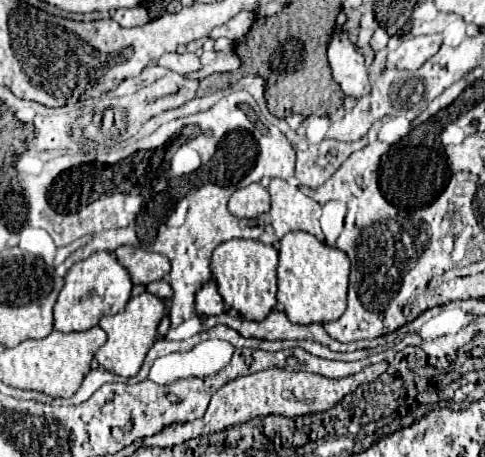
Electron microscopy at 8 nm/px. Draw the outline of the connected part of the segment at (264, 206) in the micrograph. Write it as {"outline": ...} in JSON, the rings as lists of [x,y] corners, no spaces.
{"outline":[[[249,184],[245,188],[239,188],[229,198],[229,212],[237,218],[255,218],[263,212],[267,212],[271,206],[269,192],[261,184]]]}

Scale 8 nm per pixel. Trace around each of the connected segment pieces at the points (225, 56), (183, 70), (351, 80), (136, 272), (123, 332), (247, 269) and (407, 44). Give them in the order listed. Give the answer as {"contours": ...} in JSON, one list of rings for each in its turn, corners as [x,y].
{"contours":[[[[219,52],[213,64],[203,66],[199,72],[191,74],[189,78],[199,78],[201,80],[201,78],[213,74],[213,72],[231,72],[231,70],[237,70],[239,66],[241,66],[241,60],[239,60],[239,56],[235,52]]],[[[185,52],[185,54],[163,54],[159,58],[159,64],[173,70],[173,72],[179,72],[179,74],[191,74],[195,70],[201,68],[201,62],[199,58],[193,54],[193,52]]],[[[337,30],[329,42],[329,64],[333,70],[335,82],[347,96],[361,98],[371,92],[367,80],[367,66],[357,48],[349,42],[347,34]]],[[[121,246],[115,250],[117,260],[129,270],[133,284],[151,284],[169,274],[171,262],[163,254],[147,252],[133,246]]],[[[143,292],[137,298],[131,298],[123,312],[119,312],[115,316],[103,316],[99,326],[107,332],[109,340],[105,342],[103,348],[99,348],[99,352],[95,354],[95,360],[105,370],[109,370],[109,372],[113,372],[117,376],[125,376],[125,378],[135,376],[141,370],[149,348],[155,344],[157,326],[159,326],[163,316],[165,316],[163,300],[159,300],[157,296],[151,296],[149,292]]],[[[227,240],[223,244],[219,244],[213,252],[213,260],[211,260],[211,272],[213,278],[217,280],[219,286],[219,294],[225,300],[227,308],[237,310],[243,318],[247,320],[265,320],[269,316],[269,312],[275,308],[277,304],[277,250],[269,244],[257,242],[257,240]]],[[[441,34],[431,36],[415,36],[405,40],[397,50],[389,52],[387,62],[399,70],[417,70],[421,68],[431,56],[435,56],[441,48]]]]}

